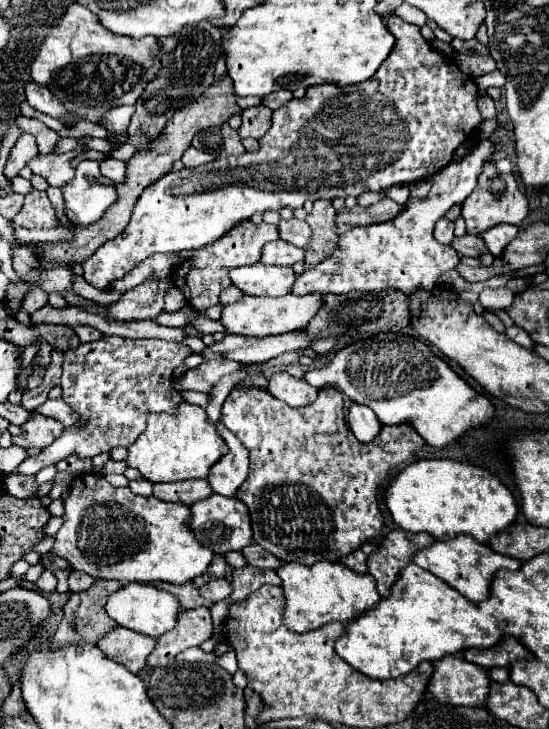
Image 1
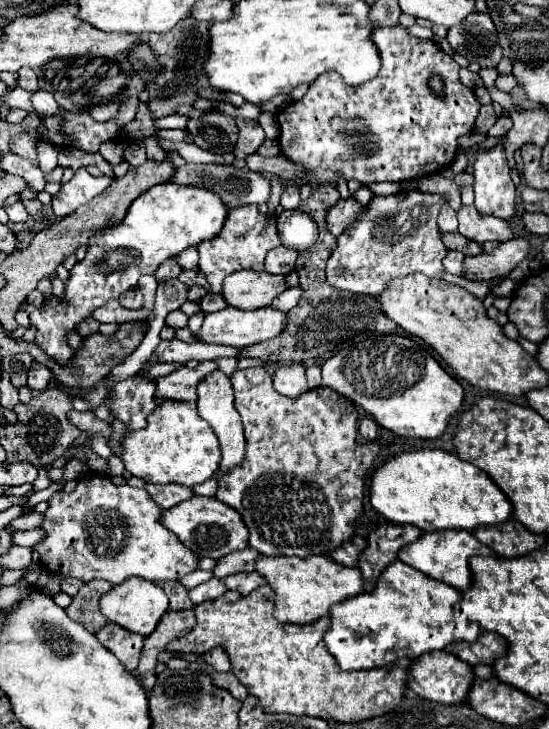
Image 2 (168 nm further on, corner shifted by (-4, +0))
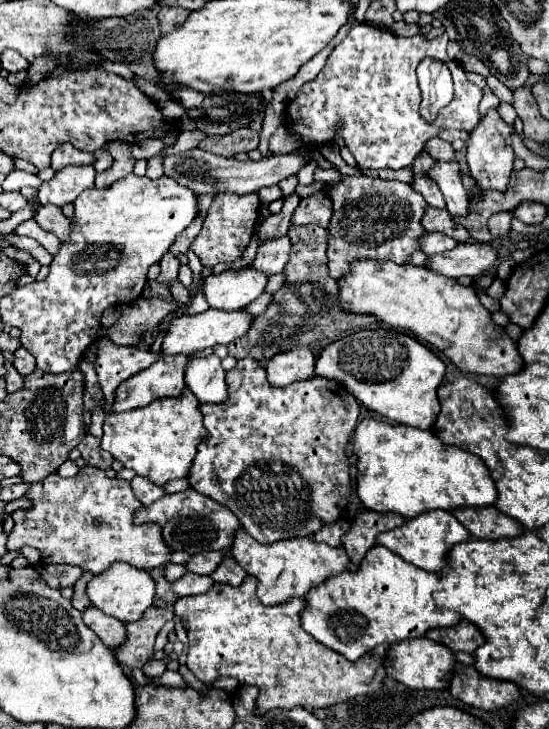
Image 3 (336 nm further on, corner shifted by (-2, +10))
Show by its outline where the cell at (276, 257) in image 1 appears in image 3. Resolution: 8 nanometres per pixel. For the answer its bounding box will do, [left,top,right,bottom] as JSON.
[252,237,290,275]

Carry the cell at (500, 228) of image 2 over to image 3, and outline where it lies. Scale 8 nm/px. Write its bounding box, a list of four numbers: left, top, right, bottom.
[428,161,470,217]

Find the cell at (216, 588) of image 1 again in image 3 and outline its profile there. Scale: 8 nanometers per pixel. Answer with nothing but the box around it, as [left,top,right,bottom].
[170,573,214,597]

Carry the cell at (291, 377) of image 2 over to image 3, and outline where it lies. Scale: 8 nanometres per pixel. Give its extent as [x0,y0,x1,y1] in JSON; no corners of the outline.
[266,347,314,387]

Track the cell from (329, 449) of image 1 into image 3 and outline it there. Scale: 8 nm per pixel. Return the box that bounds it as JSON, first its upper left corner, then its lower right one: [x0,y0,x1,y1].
[186,359,358,543]

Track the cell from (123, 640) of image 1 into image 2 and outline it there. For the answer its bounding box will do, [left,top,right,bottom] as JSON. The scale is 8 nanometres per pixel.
[96,623,146,671]

